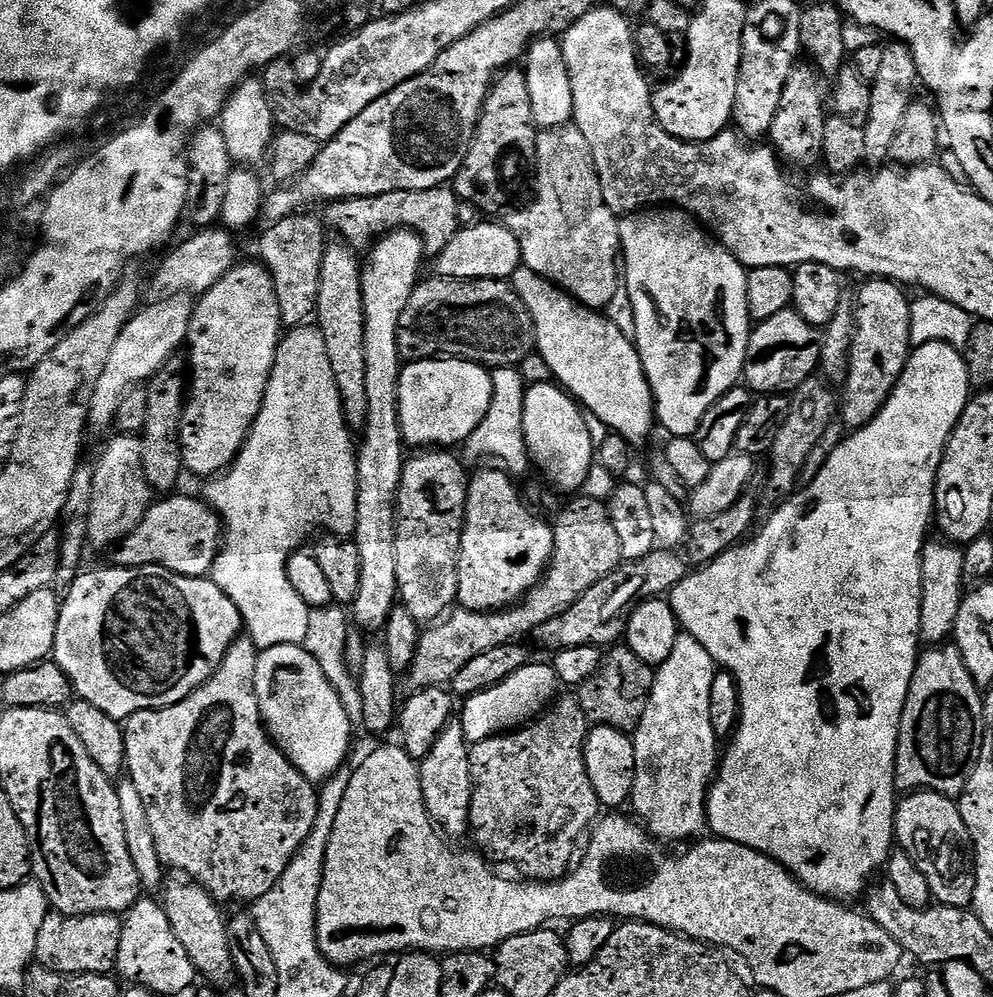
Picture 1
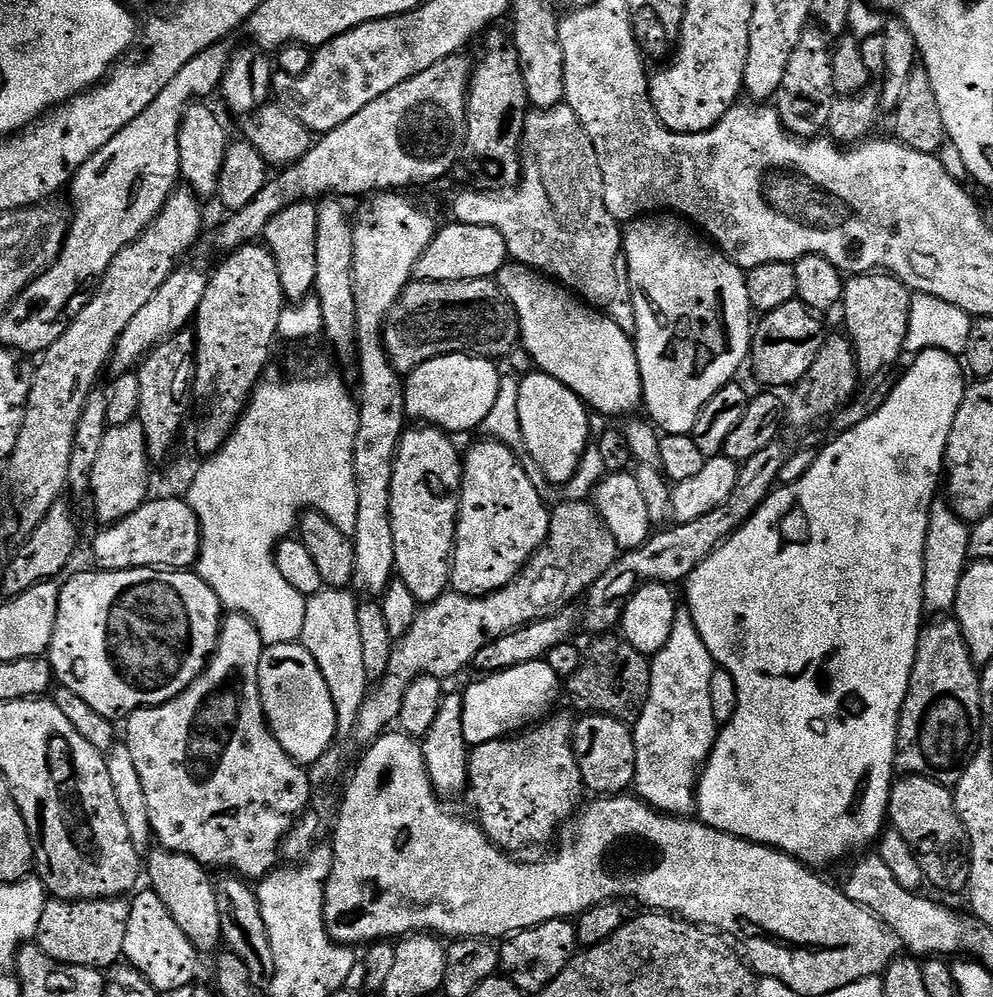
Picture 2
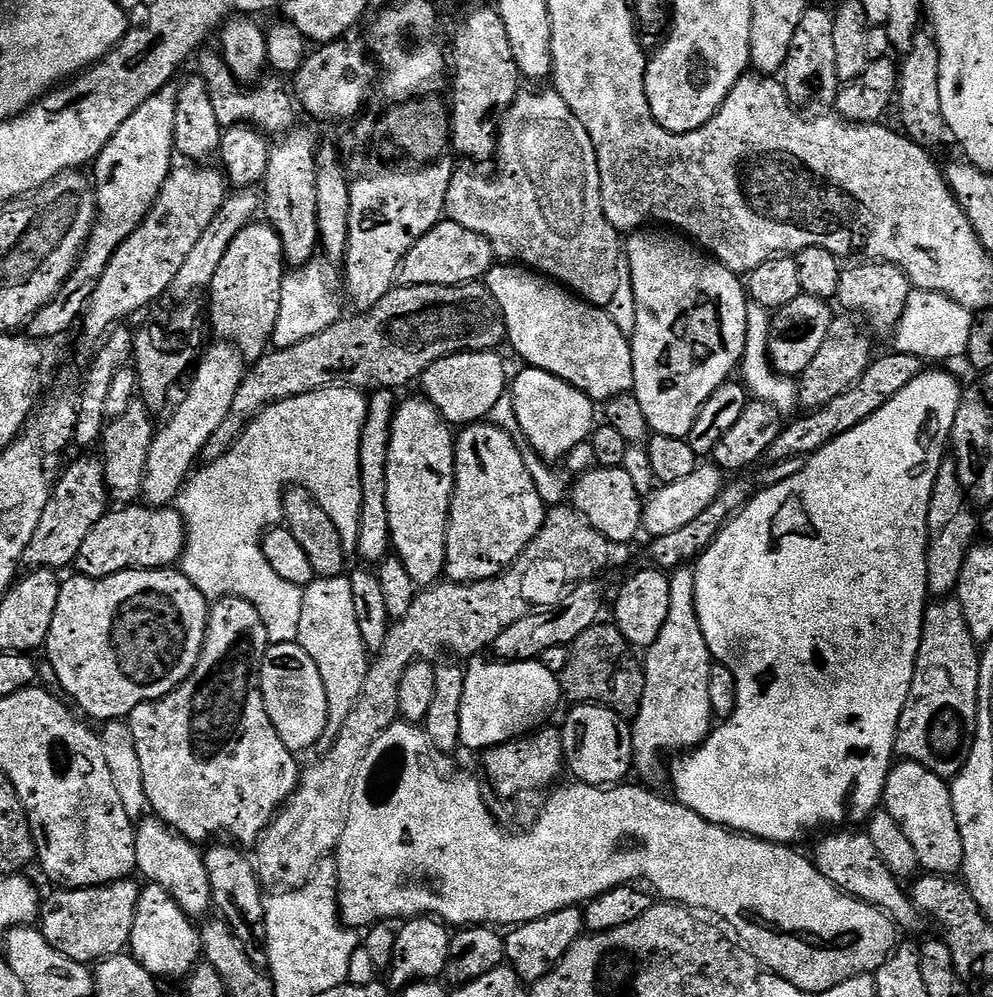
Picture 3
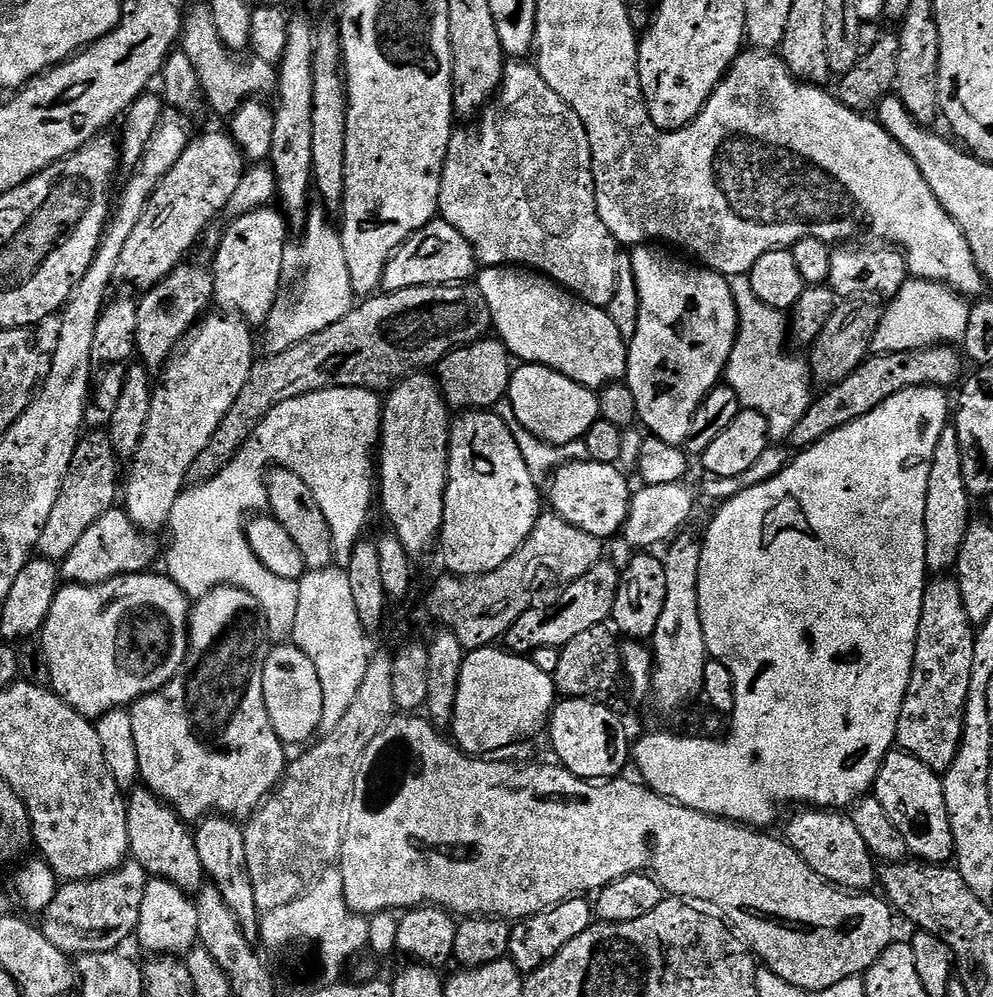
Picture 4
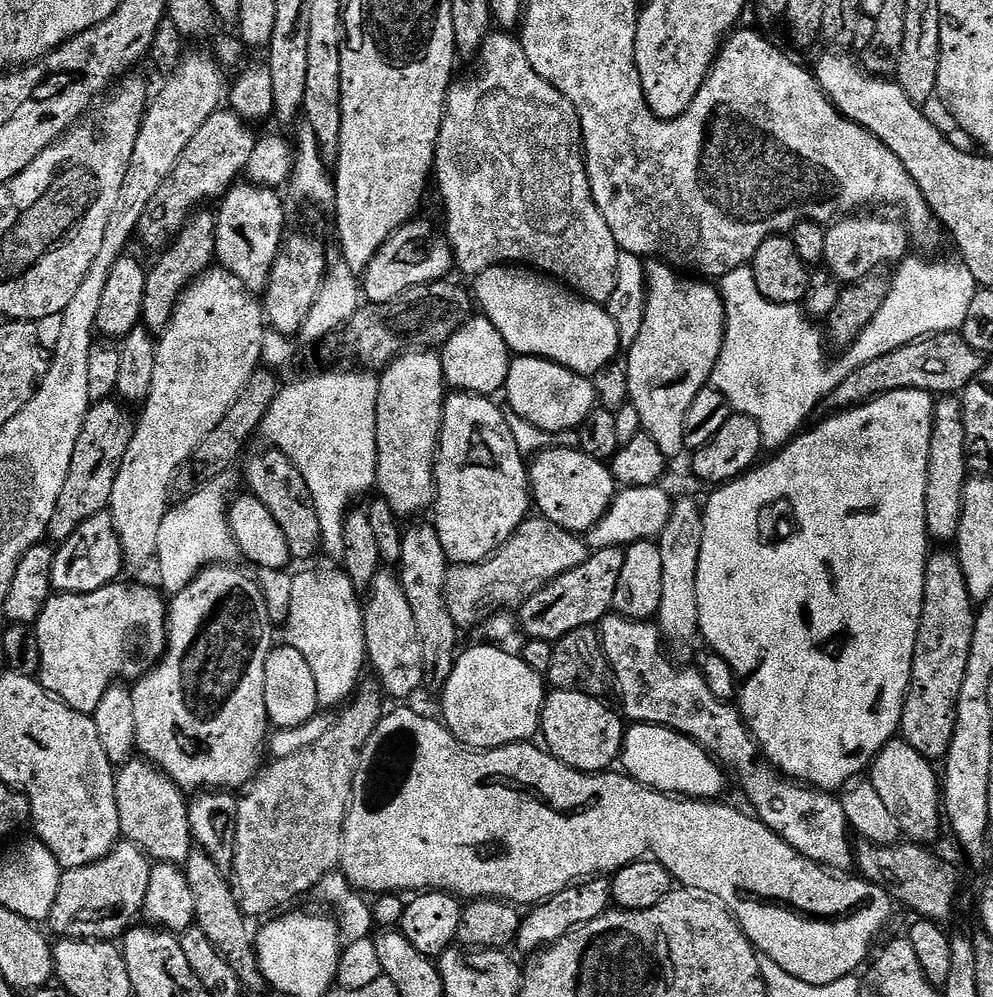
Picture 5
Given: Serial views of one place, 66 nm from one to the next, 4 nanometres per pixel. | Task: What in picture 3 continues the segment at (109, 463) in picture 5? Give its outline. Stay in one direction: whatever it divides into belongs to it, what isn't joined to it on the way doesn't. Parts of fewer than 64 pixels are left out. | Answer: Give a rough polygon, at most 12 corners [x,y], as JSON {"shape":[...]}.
{"shape":[[99,455],[59,473],[23,567],[75,565],[110,508]]}

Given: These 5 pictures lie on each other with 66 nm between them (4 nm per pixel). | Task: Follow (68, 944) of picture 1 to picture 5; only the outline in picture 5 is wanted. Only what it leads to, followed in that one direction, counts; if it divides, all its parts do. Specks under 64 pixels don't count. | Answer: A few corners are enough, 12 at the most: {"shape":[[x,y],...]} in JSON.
{"shape":[[125,839],[67,869],[46,921],[65,940],[119,941],[152,864]]}

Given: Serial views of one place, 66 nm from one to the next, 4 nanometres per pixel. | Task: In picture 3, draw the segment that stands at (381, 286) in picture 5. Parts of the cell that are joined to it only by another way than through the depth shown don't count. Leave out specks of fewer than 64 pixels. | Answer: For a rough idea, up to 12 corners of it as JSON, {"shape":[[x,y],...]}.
{"shape":[[445,218],[400,264],[404,286],[471,284],[492,243]]}

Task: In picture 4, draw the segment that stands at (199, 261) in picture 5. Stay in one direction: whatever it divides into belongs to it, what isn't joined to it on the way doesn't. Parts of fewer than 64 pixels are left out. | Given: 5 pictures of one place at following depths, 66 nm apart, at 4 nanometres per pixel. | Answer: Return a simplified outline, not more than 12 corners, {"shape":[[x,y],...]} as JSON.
{"shape":[[179,264],[139,297],[139,363],[159,373],[213,307],[215,275]]}

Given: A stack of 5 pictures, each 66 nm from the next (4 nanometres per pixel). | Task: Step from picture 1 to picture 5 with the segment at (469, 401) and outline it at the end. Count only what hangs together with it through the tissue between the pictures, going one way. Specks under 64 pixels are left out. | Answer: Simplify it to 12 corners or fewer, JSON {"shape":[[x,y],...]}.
{"shape":[[483,314],[444,343],[444,382],[495,397],[510,349]]}

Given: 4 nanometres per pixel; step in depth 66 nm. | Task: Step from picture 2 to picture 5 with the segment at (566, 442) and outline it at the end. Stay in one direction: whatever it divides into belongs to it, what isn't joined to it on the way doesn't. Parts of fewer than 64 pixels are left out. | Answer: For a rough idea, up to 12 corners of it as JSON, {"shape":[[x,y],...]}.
{"shape":[[542,360],[509,363],[507,407],[549,434],[598,404],[589,377]]}

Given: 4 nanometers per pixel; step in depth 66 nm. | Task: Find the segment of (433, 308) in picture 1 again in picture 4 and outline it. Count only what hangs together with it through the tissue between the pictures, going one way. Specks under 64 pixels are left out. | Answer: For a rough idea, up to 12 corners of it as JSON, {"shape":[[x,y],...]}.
{"shape":[[475,286],[373,294],[253,363],[188,484],[210,482],[274,406],[383,393],[485,339]]}

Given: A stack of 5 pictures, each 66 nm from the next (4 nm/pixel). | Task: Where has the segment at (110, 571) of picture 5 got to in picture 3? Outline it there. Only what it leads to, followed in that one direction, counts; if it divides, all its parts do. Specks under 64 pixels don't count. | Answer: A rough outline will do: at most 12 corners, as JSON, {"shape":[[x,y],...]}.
{"shape":[[120,506],[74,568],[101,580],[170,568],[188,532],[175,507]]}

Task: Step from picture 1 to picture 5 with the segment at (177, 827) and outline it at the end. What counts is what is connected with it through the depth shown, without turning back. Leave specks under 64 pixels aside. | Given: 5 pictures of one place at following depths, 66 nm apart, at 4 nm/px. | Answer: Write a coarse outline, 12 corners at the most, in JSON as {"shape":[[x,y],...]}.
{"shape":[[205,569],[131,689],[139,755],[181,790],[265,767],[263,587]]}

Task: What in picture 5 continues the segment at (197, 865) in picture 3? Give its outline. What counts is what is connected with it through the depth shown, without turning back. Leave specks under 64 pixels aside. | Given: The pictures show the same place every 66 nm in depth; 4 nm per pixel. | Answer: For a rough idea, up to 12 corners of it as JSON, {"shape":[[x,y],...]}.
{"shape":[[133,758],[116,774],[120,834],[158,864],[194,850],[189,801]]}

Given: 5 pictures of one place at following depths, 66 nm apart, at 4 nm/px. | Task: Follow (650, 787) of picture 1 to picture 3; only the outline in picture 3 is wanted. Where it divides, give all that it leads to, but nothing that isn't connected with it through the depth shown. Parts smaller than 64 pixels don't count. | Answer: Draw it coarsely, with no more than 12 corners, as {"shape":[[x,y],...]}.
{"shape":[[691,567],[670,576],[670,614],[643,657],[635,771],[700,747],[714,727],[712,651]]}

